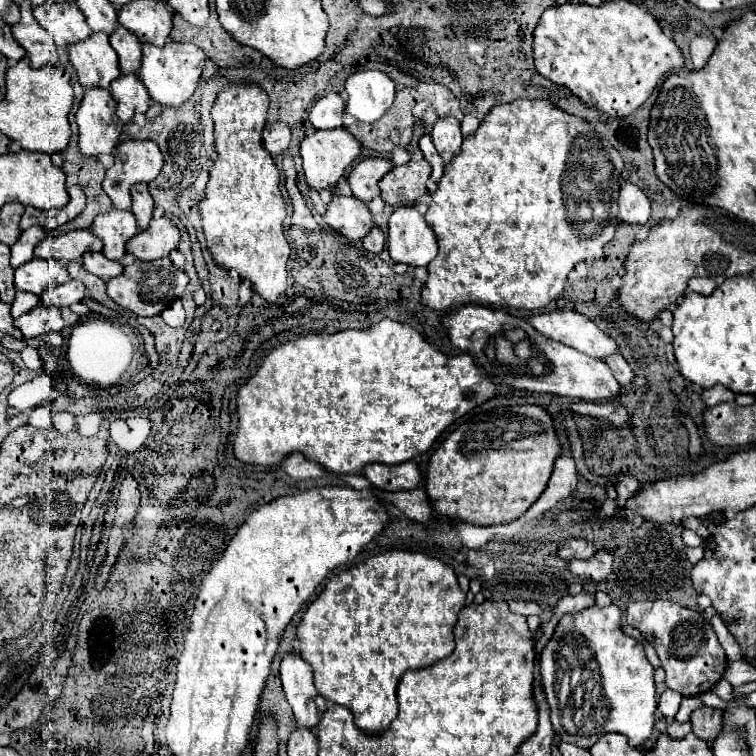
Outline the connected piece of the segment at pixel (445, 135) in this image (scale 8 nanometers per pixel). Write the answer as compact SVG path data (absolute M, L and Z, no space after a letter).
M440 117L434 123L430 135L438 155L444 159L444 163L450 163L462 145L460 121L456 117Z

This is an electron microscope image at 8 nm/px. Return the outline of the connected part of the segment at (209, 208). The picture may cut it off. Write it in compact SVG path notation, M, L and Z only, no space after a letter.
M224 85L218 93L216 103L210 111L214 121L214 143L218 159L212 165L210 181L204 199L198 203L202 229L206 237L212 261L224 271L236 271L240 279L248 279L252 291L258 293L266 303L276 303L286 291L286 261L290 255L290 245L284 237L282 221L286 217L286 205L280 195L280 171L276 169L272 157L262 147L262 129L266 125L268 95L258 85Z

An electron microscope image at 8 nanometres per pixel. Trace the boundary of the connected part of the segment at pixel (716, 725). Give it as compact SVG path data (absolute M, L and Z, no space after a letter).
M698 707L692 717L692 733L708 743L716 739L720 733L720 709L710 709L710 707Z

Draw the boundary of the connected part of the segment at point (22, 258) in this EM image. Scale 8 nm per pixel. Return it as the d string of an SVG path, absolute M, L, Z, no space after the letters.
M34 225L26 231L20 233L18 241L12 245L12 259L10 259L10 265L16 269L28 261L34 259L34 247L46 237L46 231L40 229L40 225Z

